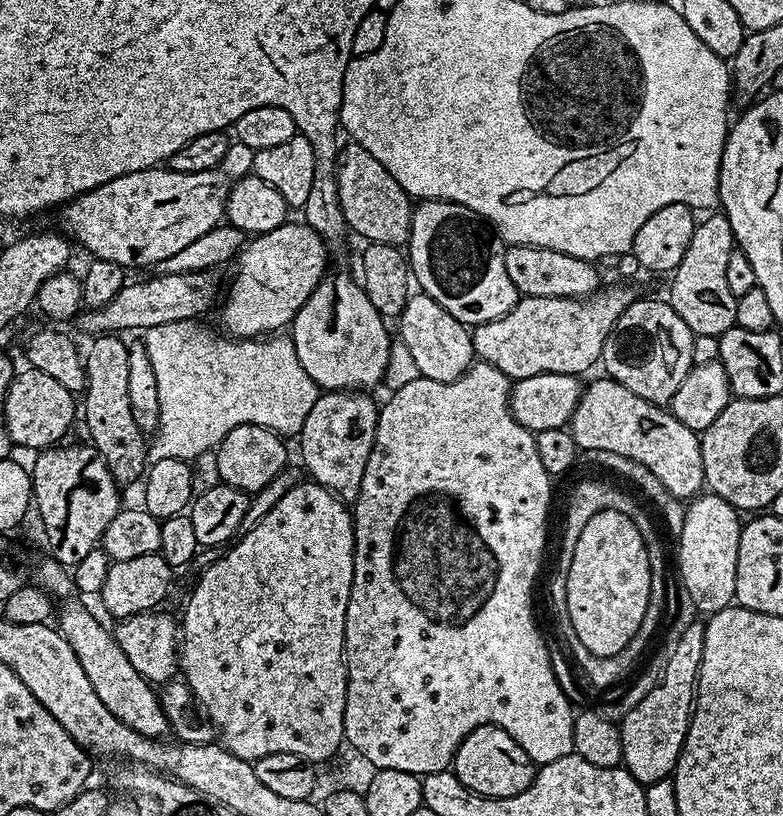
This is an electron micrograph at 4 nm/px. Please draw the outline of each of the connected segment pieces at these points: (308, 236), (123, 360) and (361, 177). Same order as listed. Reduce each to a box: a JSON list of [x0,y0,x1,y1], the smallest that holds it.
[[220,222,330,338],[82,334,150,481],[336,142,413,245]]

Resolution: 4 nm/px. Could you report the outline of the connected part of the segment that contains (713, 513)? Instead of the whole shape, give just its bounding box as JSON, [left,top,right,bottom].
[680,494,741,614]

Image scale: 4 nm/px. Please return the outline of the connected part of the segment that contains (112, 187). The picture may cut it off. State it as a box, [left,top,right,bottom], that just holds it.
[63,166,225,270]

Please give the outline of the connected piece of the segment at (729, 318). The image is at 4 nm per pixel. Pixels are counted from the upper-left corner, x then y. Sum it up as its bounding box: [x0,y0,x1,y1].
[670,214,736,336]

